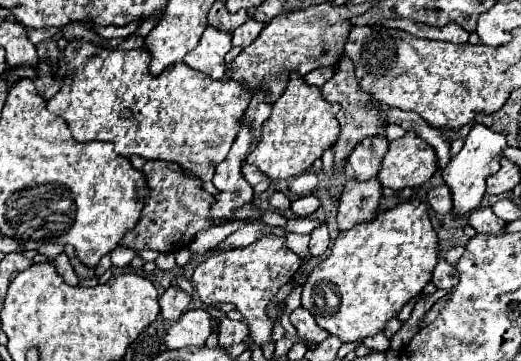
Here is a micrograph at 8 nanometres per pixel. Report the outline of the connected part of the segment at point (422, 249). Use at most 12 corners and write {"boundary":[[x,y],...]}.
{"boundary":[[420,199],[340,231],[302,307],[344,343],[432,279],[438,235]]}

